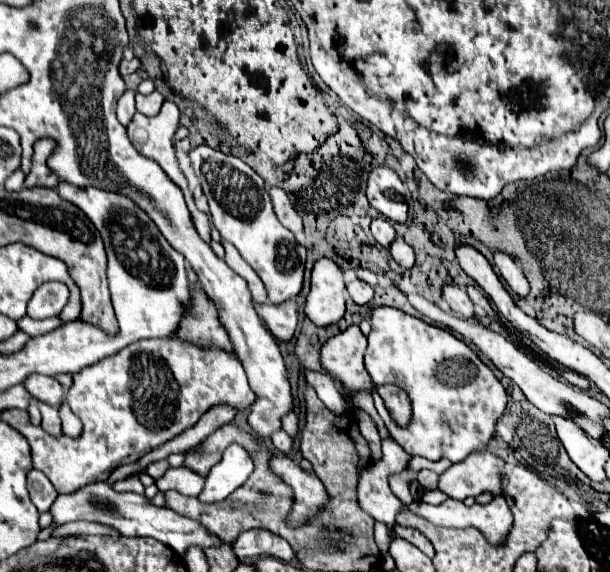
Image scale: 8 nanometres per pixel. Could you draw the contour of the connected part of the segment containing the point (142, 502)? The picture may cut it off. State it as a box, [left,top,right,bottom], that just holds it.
[50,482,218,554]

